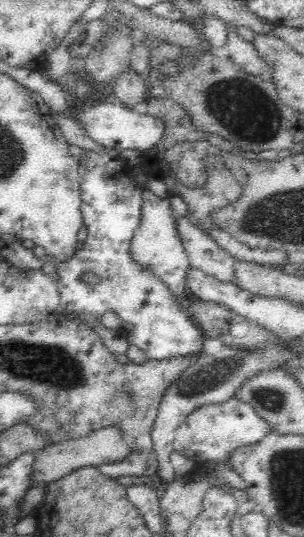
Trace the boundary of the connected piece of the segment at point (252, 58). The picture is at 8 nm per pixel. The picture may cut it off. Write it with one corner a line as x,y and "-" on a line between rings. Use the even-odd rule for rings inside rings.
226,23
227,39
225,45
229,48
229,57
247,73
251,73
265,80
271,78
273,70
269,68
267,60
263,59
254,48
254,44
241,38
237,27

